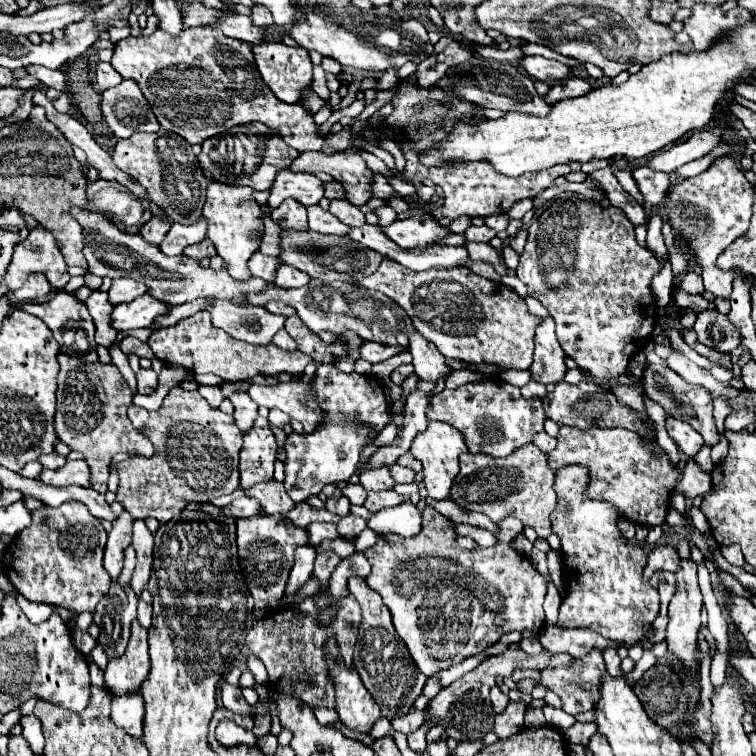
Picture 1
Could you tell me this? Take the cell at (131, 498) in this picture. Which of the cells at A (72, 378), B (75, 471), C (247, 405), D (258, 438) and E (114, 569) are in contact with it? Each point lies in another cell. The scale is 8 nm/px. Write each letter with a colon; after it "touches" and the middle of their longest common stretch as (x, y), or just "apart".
A: touches (142, 434)
B: apart
C: touches (236, 424)
D: touches (239, 459)
E: touches (130, 515)

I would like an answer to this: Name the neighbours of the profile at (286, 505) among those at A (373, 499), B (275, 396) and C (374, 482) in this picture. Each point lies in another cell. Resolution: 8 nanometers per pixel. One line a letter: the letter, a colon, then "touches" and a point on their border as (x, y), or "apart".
A: apart
B: apart
C: apart

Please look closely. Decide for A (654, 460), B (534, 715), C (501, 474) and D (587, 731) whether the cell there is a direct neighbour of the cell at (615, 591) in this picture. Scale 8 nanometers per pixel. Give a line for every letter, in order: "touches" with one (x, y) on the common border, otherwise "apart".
A: touches (585, 487)
B: apart
C: touches (556, 503)
D: apart

